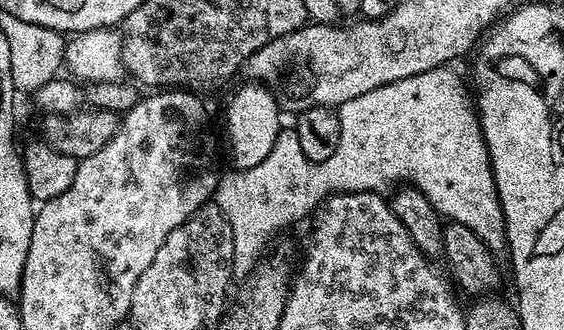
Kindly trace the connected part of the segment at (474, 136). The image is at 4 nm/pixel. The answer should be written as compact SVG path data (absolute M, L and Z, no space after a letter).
M449 66L428 69L428 73L404 77L400 81L380 85L380 89L372 89L372 93L364 93L352 101L344 101L338 116L340 145L336 145L336 153L332 153L328 161L313 163L308 157L304 157L297 130L282 129L272 145L272 153L268 153L268 157L264 157L260 165L252 165L252 169L243 171L230 169L222 180L219 178L216 183L216 202L228 217L228 225L232 225L234 279L245 280L254 264L263 258L270 238L277 231L300 222L305 215L306 218L313 216L330 195L343 191L382 193L385 192L385 187L393 188L395 185L409 185L420 189L420 193L424 193L424 197L432 201L443 220L472 229L472 233L476 233L476 237L480 237L490 251L505 252L506 218L498 200L494 170L490 167L490 154L482 139L482 128L478 126L475 108L471 100L470 103L466 100L461 81L450 70Z

